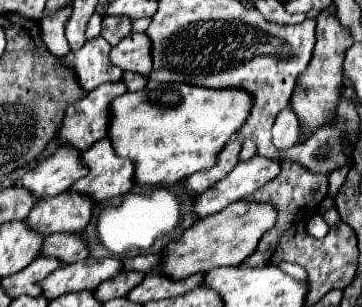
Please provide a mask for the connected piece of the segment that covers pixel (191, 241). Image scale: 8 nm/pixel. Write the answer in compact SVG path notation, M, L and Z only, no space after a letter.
M234 201L226 209L198 219L190 229L184 231L184 235L164 247L162 257L162 271L168 271L174 279L186 279L188 275L210 271L214 267L234 267L240 265L246 257L250 257L262 235L268 233L276 223L278 211L272 203L256 203L256 201Z

